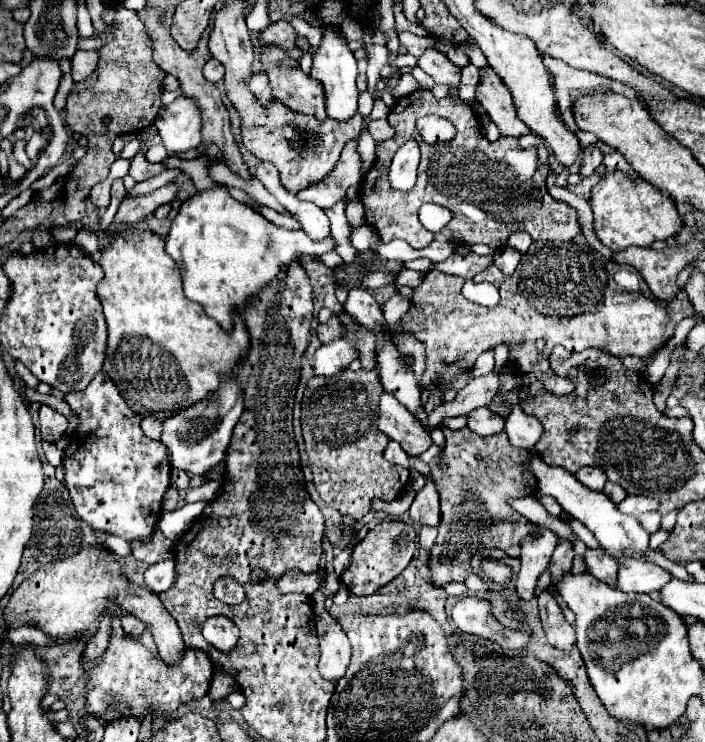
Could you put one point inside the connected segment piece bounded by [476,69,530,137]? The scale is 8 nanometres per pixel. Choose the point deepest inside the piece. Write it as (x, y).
(494, 96)

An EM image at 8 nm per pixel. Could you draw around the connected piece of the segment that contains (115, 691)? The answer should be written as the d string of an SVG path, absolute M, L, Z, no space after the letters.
M120 617L112 619L112 633L106 653L92 665L88 665L82 653L84 677L86 677L86 713L110 723L126 717L156 719L174 713L188 699L202 699L208 693L214 663L206 651L186 649L184 657L176 665L166 665L162 659L152 657L140 639L126 635L120 627Z

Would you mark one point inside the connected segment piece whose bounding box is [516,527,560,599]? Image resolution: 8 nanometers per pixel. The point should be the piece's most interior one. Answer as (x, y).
(535, 551)

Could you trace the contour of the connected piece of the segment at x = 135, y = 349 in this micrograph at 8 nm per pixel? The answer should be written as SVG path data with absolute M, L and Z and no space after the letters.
M130 225L116 233L100 255L104 277L98 283L98 299L108 323L108 347L102 369L114 381L128 407L142 417L152 415L162 421L174 415L178 409L194 405L210 391L216 391L218 375L230 373L236 361L248 351L250 339L244 321L238 317L234 321L234 331L228 335L214 319L208 319L198 303L188 301L182 291L178 265L164 251L164 237L152 229Z

